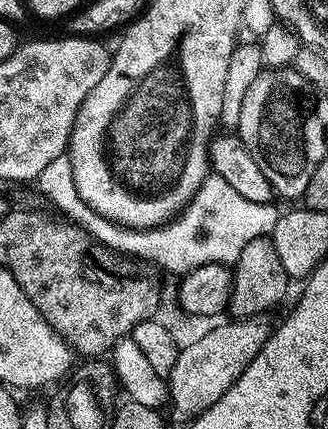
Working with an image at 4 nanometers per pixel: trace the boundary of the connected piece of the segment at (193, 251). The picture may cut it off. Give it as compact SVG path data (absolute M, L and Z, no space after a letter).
M68 154L60 155L55 158L55 160L51 161L50 164L46 166L45 169L40 174L40 177L35 181L36 187L38 186L42 195L53 205L60 214L63 214L67 219L69 219L72 223L78 223L90 236L92 236L94 242L96 244L101 244L117 253L127 253L129 255L138 255L141 259L150 259L153 263L158 263L159 266L162 267L165 271L178 271L178 273L184 273L186 271L194 271L195 269L199 269L199 265L211 265L212 263L224 263L226 265L232 265L236 263L237 258L239 257L239 253L243 253L243 248L247 246L251 241L255 241L256 239L262 237L272 236L273 230L275 229L275 221L277 220L277 216L279 214L278 208L273 208L274 204L272 202L268 203L256 203L255 201L247 201L247 197L242 197L240 193L235 193L235 189L231 189L231 185L227 185L227 181L223 181L223 177L219 177L218 175L214 175L212 173L206 175L205 180L203 181L203 185L197 192L195 193L195 197L190 201L190 203L183 208L180 213L169 220L167 223L162 223L159 227L146 227L146 228L132 228L132 227L124 227L119 223L115 223L110 221L109 219L103 217L102 214L95 213L93 209L79 195L79 191L75 189L74 185L74 170L71 169L71 161L68 157Z

